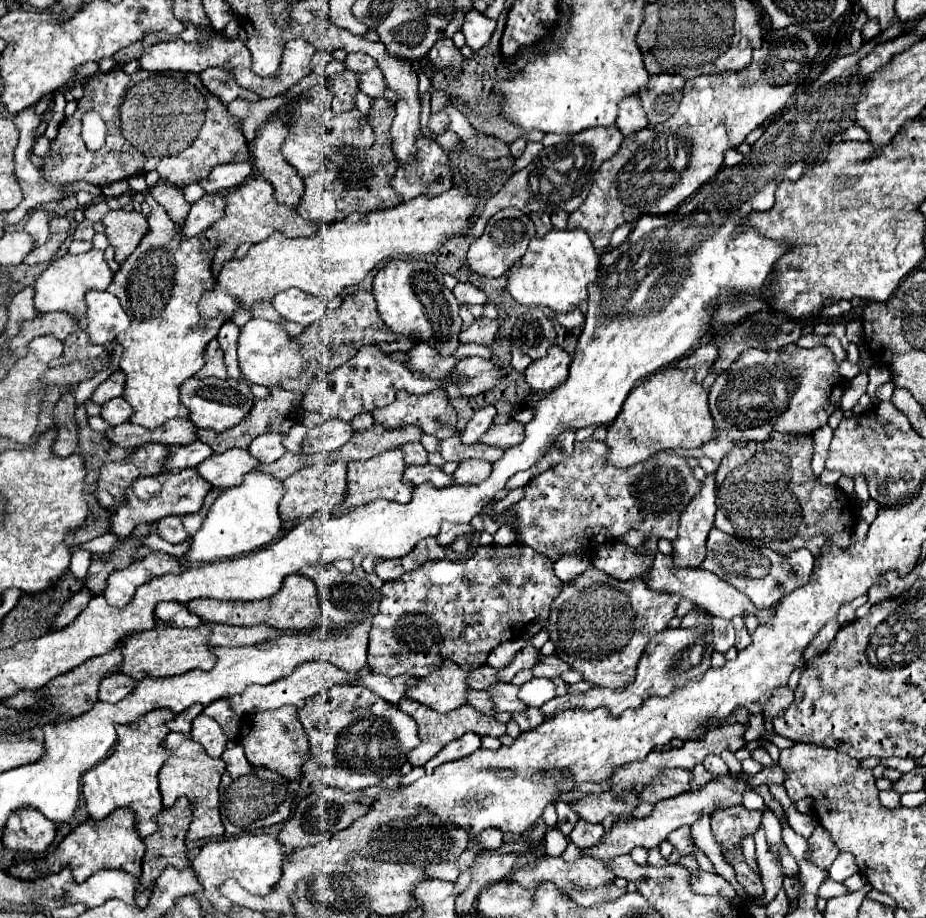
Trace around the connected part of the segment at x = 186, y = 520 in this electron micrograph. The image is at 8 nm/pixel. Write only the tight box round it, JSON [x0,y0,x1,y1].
[182,513,204,535]

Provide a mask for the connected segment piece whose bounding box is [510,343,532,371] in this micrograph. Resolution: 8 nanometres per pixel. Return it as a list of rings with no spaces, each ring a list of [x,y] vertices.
[[[510,343],[510,351],[512,351],[512,367],[516,371],[524,371],[530,365],[532,359],[528,359],[528,355],[524,355],[514,343]]]

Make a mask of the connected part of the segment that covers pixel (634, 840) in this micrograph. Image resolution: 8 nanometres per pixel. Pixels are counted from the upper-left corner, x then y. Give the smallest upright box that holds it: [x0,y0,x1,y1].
[586,763,788,859]

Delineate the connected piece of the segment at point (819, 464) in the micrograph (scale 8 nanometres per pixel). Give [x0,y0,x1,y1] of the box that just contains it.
[812,425,832,477]

